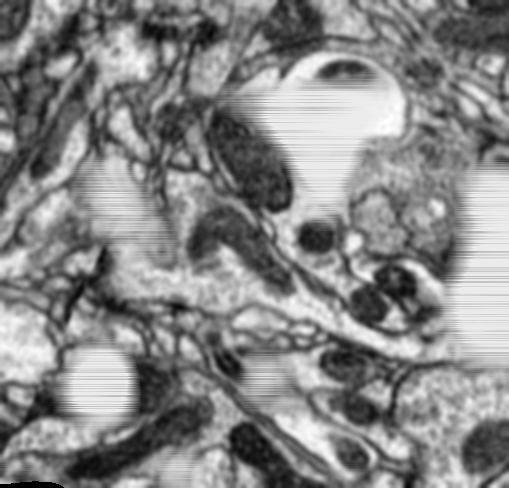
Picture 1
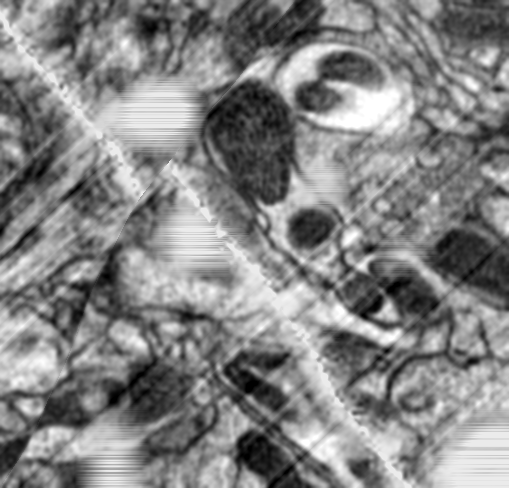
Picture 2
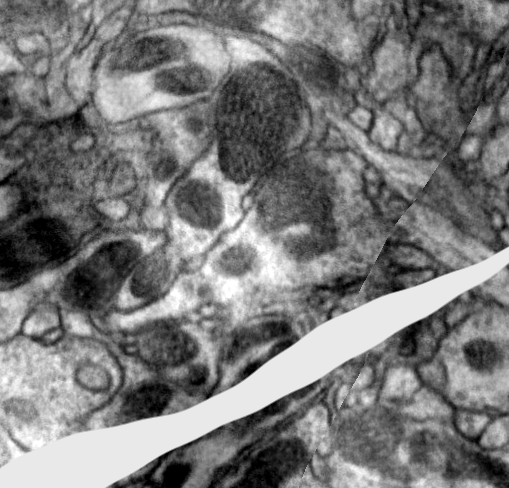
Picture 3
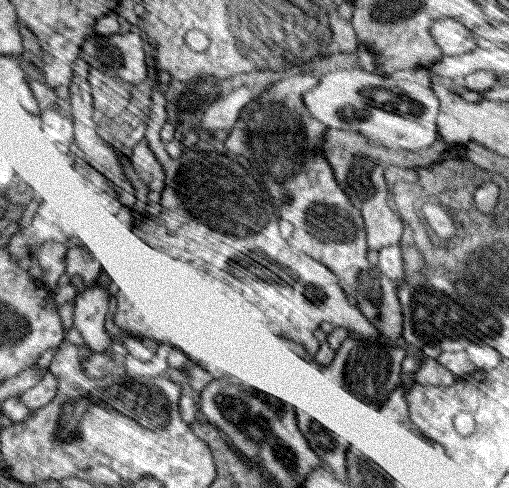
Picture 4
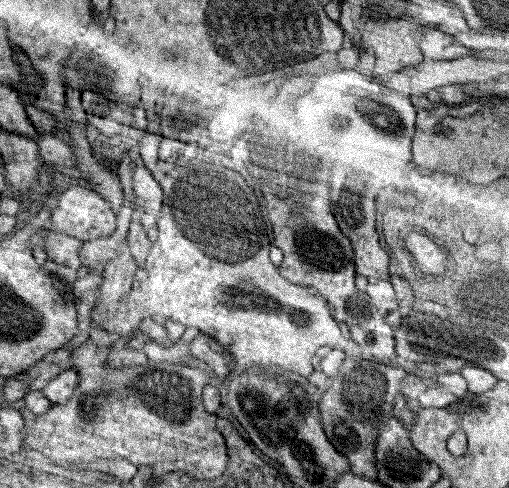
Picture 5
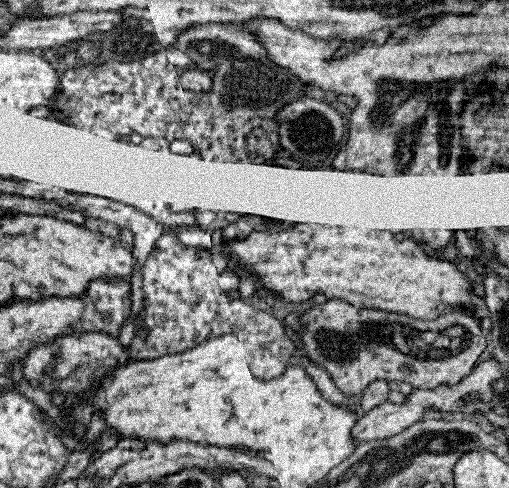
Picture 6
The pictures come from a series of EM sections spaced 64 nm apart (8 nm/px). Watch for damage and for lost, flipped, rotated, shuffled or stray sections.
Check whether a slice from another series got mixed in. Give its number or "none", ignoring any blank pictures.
6

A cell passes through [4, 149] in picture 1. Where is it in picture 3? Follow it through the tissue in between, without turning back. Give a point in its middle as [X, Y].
[469, 149]

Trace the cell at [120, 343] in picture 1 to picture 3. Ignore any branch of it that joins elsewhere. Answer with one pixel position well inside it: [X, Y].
[399, 382]

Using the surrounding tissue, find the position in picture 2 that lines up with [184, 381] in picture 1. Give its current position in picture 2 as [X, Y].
[191, 389]

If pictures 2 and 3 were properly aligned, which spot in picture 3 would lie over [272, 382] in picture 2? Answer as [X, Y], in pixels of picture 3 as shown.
[255, 357]

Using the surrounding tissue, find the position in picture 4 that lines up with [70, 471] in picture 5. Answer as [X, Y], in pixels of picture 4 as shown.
[50, 481]

